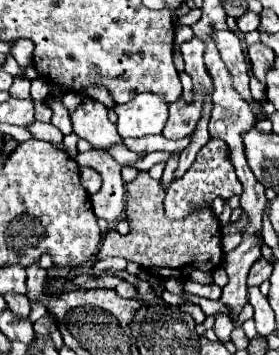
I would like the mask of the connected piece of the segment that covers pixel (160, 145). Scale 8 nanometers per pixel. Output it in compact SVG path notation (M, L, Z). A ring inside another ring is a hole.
M148 135L148 137L142 137L142 139L124 139L124 145L130 151L136 151L140 155L150 153L150 151L174 153L174 151L182 151L188 143L190 143L190 137L184 137L180 141L170 141L170 139L164 139L162 135Z

